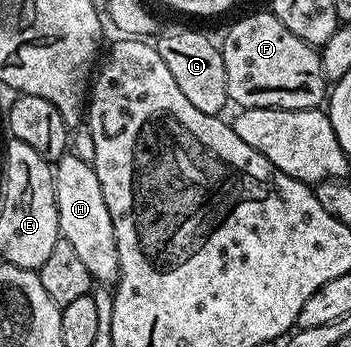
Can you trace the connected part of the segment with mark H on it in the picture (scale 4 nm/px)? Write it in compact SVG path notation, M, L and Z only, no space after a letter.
M69 153L54 165L52 180L58 205L60 238L70 241L93 281L100 285L115 284L120 277L120 266L118 245L114 237L114 221L110 217L110 209L106 209L106 197L102 197L102 185L98 185L95 166Z

